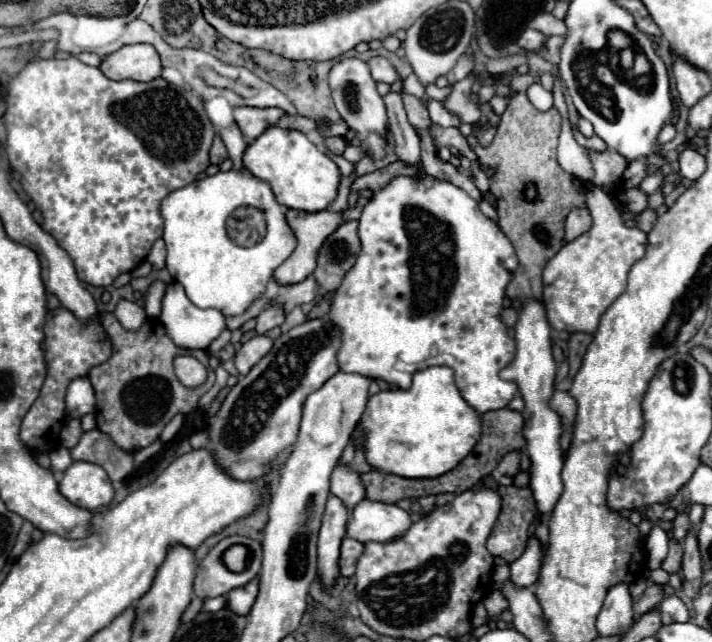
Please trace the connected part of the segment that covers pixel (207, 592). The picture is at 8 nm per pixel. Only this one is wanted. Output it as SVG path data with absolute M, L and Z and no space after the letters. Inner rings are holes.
M227 536L219 544L215 544L207 556L199 562L197 576L193 582L193 590L199 598L215 598L231 592L233 588L245 586L251 578L259 574L261 568L261 544L257 540L245 538L245 536ZM233 544L243 544L251 548L251 562L243 572L231 572L223 564L223 552L233 546Z

